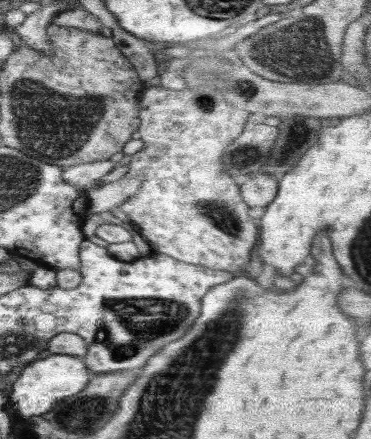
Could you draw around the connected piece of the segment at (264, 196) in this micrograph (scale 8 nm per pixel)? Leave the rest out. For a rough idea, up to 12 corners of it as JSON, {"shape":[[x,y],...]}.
{"shape":[[263,171],[240,187],[251,208],[265,208],[278,182]]}

